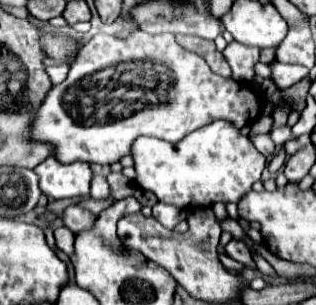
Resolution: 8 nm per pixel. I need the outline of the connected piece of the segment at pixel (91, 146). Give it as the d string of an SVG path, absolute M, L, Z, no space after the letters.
M138 30L126 40L118 40L108 34L96 34L80 48L78 58L70 66L68 78L60 84L54 84L42 106L34 112L30 120L30 140L52 144L52 156L64 164L112 164L118 162L124 154L130 154L130 146L138 136L156 136L166 142L180 142L186 134L218 118L242 128L246 122L258 118L262 100L262 94L250 90L248 84L238 84L232 78L214 74L198 54L184 50L176 42L174 34L154 36Z

